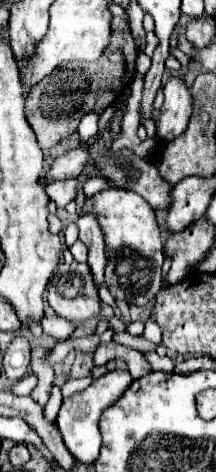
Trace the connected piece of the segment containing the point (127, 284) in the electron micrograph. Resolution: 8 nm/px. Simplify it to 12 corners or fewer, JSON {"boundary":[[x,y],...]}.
{"boundary":[[133,191],[85,199],[107,251],[115,299],[147,305],[161,289],[155,213]]}

